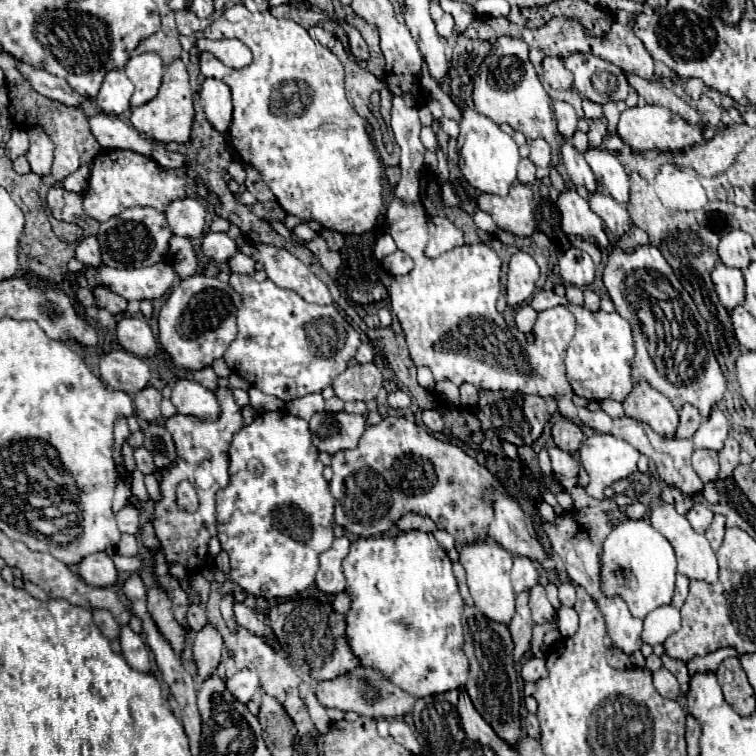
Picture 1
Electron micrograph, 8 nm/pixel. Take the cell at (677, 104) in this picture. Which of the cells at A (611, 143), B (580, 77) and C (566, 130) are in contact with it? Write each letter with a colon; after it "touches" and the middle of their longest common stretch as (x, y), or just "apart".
A: apart
B: touches (626, 79)
C: apart

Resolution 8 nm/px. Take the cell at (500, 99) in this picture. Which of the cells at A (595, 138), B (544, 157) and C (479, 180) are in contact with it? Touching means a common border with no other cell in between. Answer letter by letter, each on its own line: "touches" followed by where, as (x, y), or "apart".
A: apart
B: touches (543, 139)
C: touches (486, 116)

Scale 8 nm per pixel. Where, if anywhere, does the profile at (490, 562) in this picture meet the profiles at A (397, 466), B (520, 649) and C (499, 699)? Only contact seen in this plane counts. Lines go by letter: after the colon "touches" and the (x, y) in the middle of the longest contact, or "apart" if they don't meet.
A: touches (473, 542)
B: touches (514, 609)
C: touches (489, 617)

